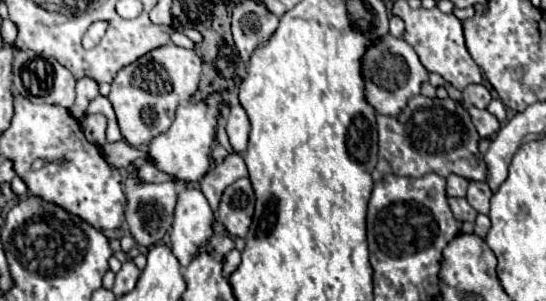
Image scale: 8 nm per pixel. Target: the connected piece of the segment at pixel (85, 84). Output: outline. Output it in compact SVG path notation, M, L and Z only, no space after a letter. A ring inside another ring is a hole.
M79 78L77 80L77 98L75 98L75 104L71 106L71 114L77 118L77 120L83 120L85 118L85 110L87 110L87 104L99 94L99 88L97 88L97 82L93 78Z

